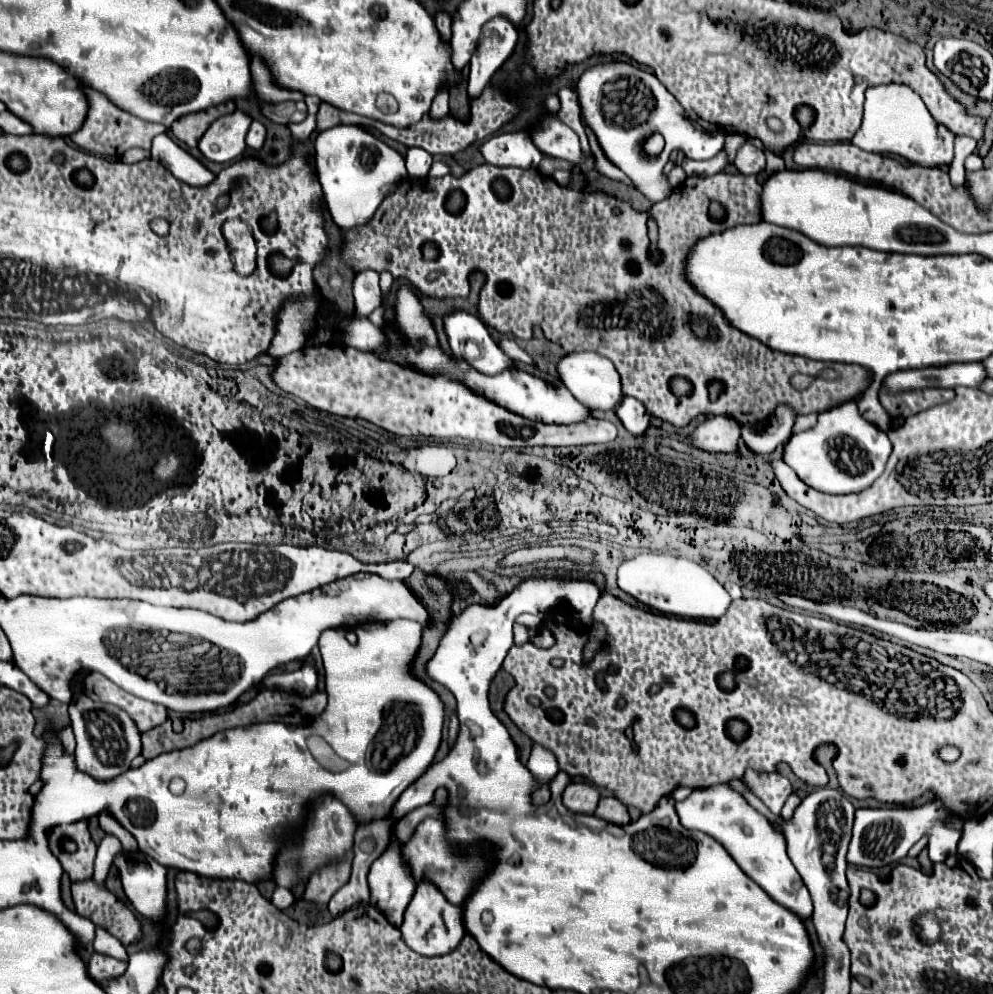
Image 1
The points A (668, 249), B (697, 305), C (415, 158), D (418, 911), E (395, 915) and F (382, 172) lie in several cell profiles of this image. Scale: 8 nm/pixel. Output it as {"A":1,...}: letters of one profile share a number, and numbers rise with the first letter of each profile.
{"A":1,"B":1,"C":2,"D":3,"E":4,"F":5}

